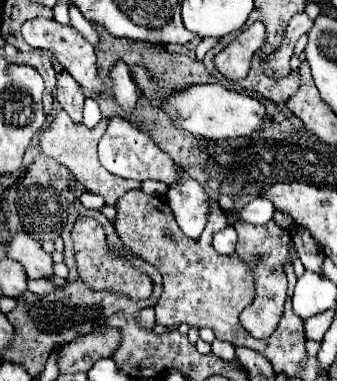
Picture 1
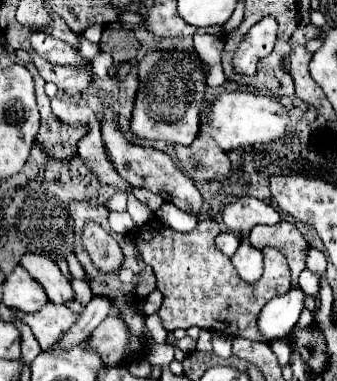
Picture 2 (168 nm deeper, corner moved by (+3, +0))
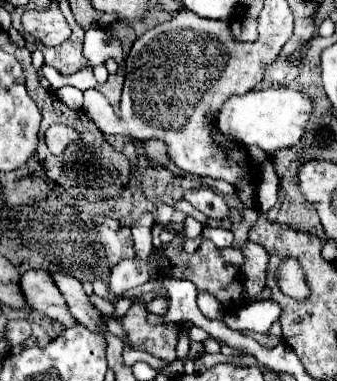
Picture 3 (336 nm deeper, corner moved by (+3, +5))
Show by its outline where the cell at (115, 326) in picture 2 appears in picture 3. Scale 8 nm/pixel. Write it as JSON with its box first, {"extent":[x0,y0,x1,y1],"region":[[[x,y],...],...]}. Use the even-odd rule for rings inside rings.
{"extent":[117,303,179,361],"region":[[[133,303],[133,307],[117,317],[125,331],[125,345],[133,349],[147,351],[163,361],[175,361],[175,345],[179,327],[175,323],[169,325],[149,325],[145,303]]]}

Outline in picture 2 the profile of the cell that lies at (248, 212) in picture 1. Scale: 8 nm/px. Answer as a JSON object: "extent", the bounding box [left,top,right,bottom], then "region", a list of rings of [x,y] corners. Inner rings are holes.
{"extent":[157,202,199,232],"region":[[[165,202],[157,210],[157,218],[165,226],[169,226],[169,228],[173,228],[177,232],[189,232],[189,230],[193,230],[199,224],[199,218],[193,218],[193,214],[185,214],[183,210],[179,210],[177,206],[173,206],[169,202]]]}

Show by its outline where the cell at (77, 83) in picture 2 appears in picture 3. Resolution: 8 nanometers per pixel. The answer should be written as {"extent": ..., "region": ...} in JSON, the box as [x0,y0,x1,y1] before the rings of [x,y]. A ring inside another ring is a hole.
{"extent":[33,19,87,75],"region":[[[71,19],[69,25],[73,29],[69,41],[57,45],[57,47],[45,47],[39,41],[33,41],[37,45],[37,49],[43,53],[45,63],[55,67],[63,75],[71,75],[71,73],[77,73],[87,67],[87,59],[83,55],[83,29],[75,23],[75,19]]]}

